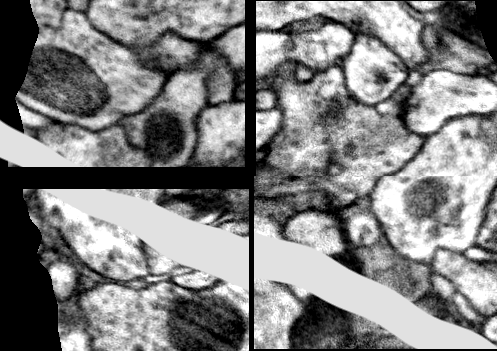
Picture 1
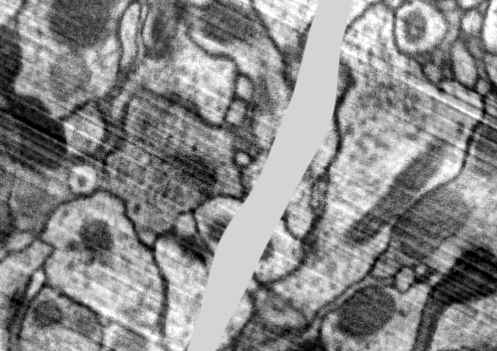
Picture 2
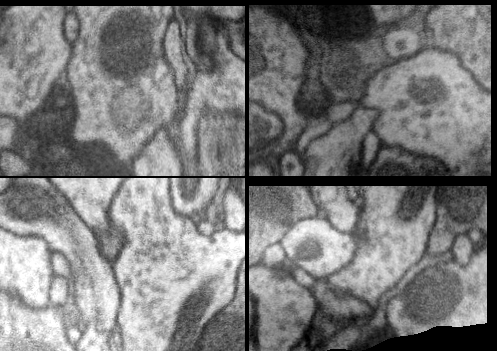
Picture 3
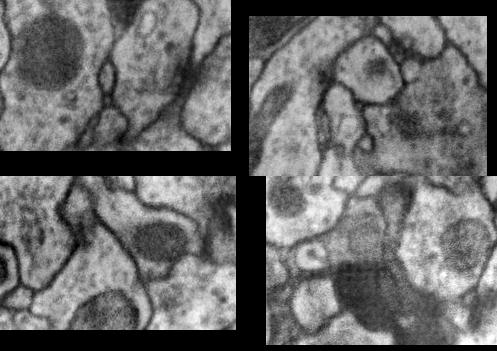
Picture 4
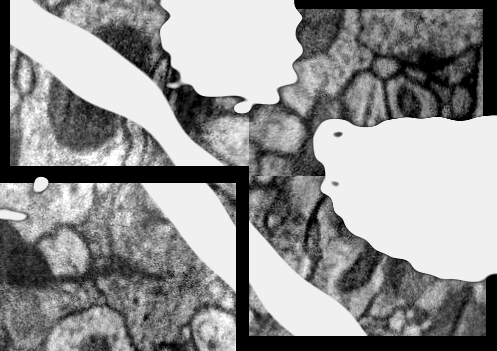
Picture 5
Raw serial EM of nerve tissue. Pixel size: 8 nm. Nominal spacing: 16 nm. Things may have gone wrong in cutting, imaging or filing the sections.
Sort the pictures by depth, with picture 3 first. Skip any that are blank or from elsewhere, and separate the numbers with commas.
3, 2, 4, 1, 5

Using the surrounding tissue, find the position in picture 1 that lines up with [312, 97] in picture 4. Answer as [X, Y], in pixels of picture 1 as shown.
[336, 11]

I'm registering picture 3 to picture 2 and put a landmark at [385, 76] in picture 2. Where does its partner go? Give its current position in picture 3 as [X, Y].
[160, 236]

